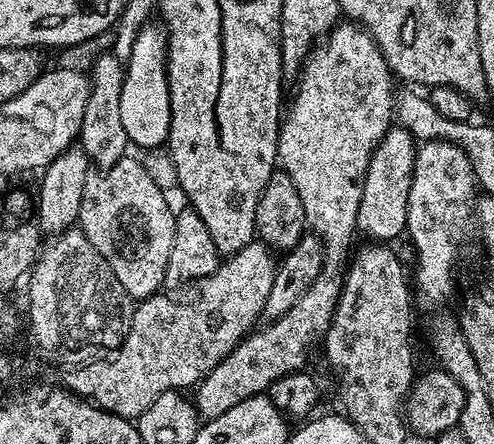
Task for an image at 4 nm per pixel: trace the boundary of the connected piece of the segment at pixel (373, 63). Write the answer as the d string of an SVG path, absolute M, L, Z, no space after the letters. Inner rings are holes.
M339 21L329 35L319 41L310 51L310 57L303 62L298 80L298 91L291 102L289 99L280 122L278 160L281 169L285 170L288 176L292 176L296 192L300 192L307 227L322 241L322 271L292 309L284 312L284 316L267 321L263 330L258 328L247 334L242 341L234 345L228 356L224 356L224 360L220 360L220 364L216 364L202 377L193 391L192 401L199 415L206 420L224 416L224 412L228 412L228 408L236 408L240 400L266 394L270 386L280 380L280 376L288 376L307 365L306 353L317 342L319 345L320 339L329 330L334 320L334 309L338 306L338 297L342 294L344 275L352 258L350 245L353 244L354 238L356 239L358 229L364 176L368 172L374 149L391 130L396 118L396 79L380 48L374 43L374 37L353 21Z

